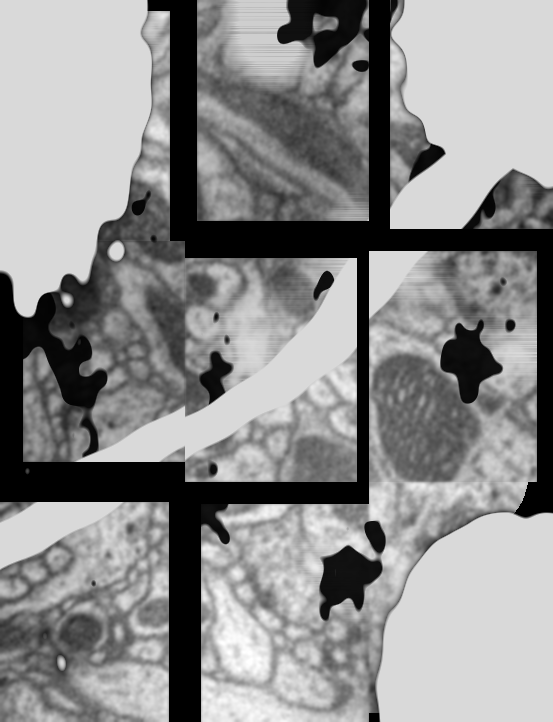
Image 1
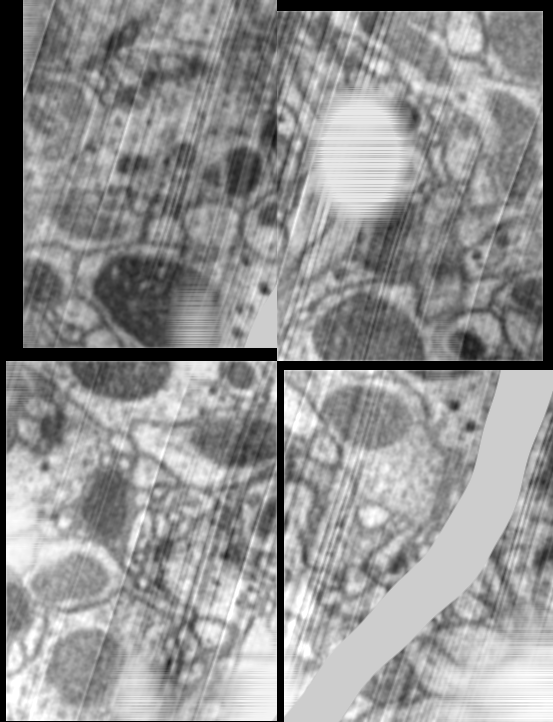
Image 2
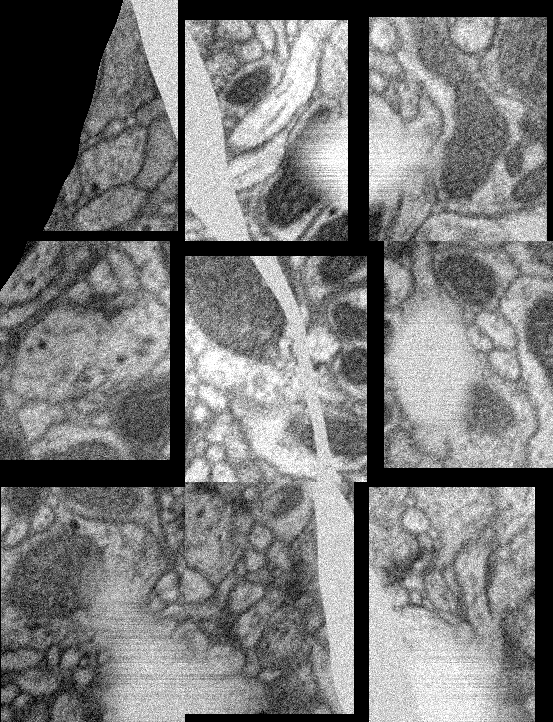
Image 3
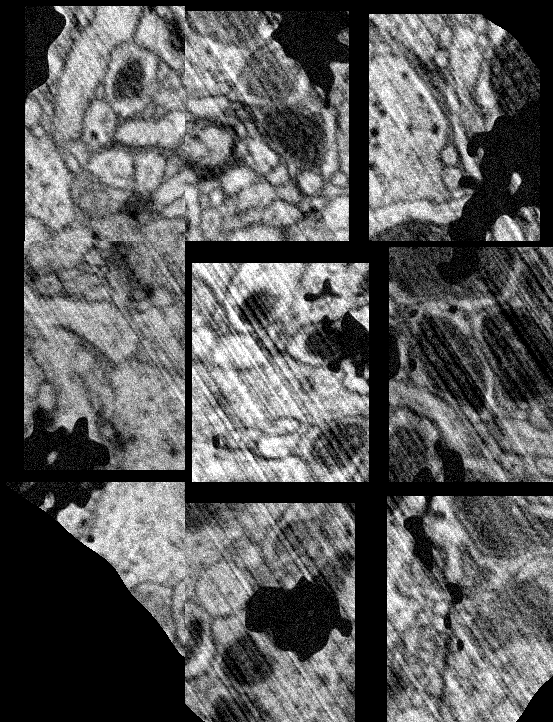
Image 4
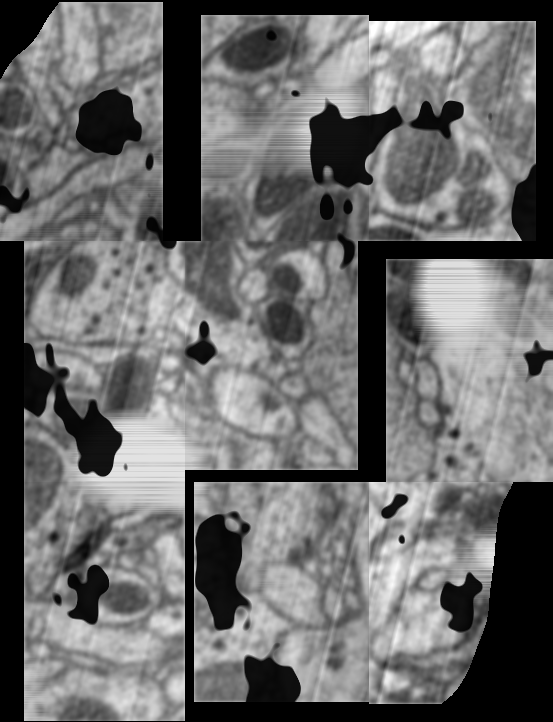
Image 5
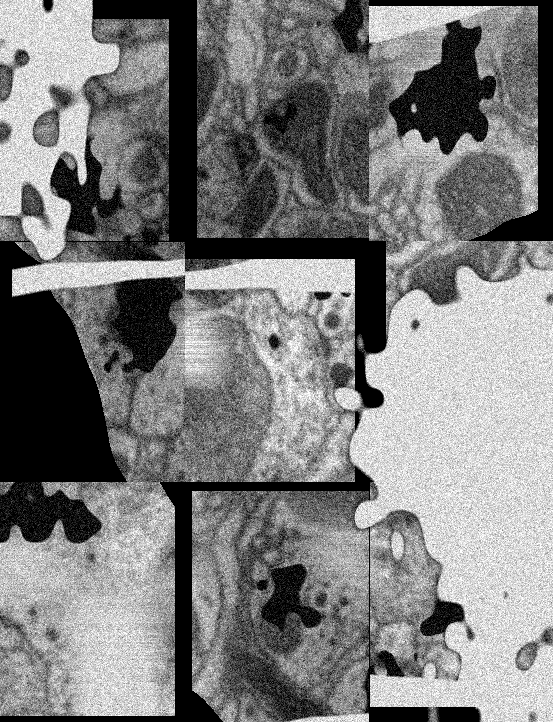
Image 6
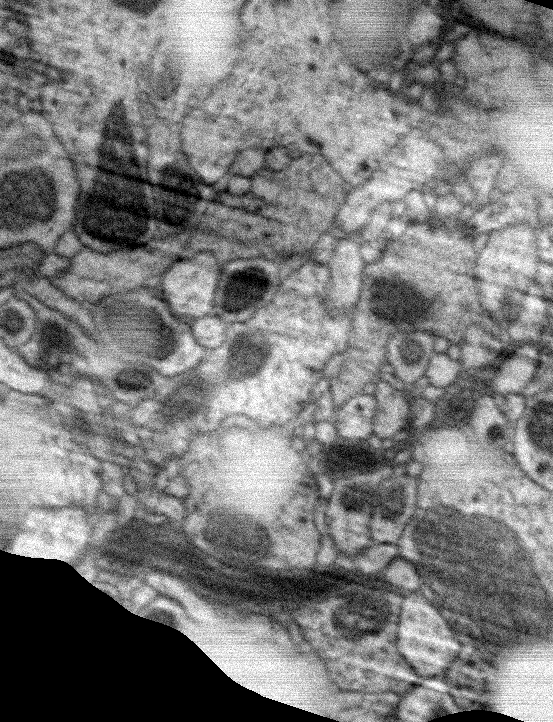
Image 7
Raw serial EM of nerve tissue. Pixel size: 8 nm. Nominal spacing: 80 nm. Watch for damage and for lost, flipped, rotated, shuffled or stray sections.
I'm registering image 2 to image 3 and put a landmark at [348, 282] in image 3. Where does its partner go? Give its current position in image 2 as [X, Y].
[455, 313]

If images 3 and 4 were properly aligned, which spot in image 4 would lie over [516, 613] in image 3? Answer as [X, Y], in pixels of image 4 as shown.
[39, 347]

